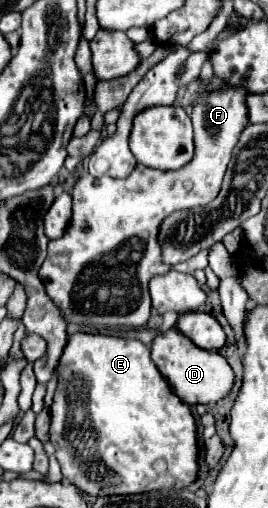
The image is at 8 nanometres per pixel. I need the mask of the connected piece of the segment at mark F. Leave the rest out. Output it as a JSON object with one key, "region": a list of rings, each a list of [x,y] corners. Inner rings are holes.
{"region":[[[226,84],[220,90],[200,90],[192,102],[192,126],[194,126],[194,144],[196,156],[192,164],[186,164],[178,170],[154,170],[148,166],[136,166],[128,178],[92,178],[90,174],[82,174],[76,188],[72,190],[72,222],[62,238],[52,240],[48,244],[48,258],[40,268],[40,280],[46,288],[48,298],[56,304],[62,318],[72,324],[88,324],[88,326],[130,326],[140,328],[150,318],[150,294],[148,282],[156,274],[166,274],[170,266],[162,260],[162,250],[158,244],[158,232],[164,218],[168,218],[176,210],[190,210],[196,206],[206,206],[212,202],[232,158],[232,150],[242,134],[242,130],[250,124],[246,96],[250,92],[244,86]]]}

